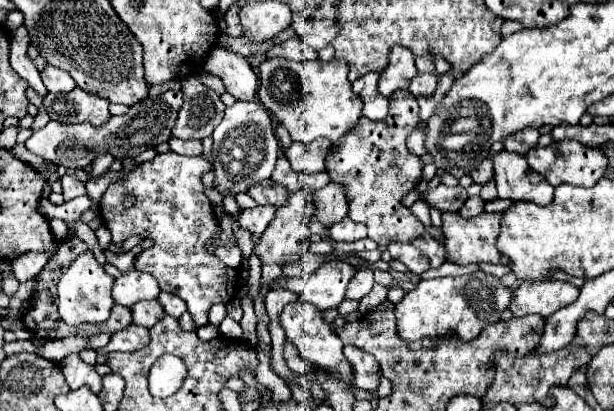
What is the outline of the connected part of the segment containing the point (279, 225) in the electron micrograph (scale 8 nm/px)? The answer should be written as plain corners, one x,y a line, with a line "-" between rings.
299,189
295,193
289,195
287,203
277,207
277,213
275,213
275,219
269,223
267,231
261,235
259,243
255,245
255,253
259,255
261,263
279,263
279,265
285,265
285,263
291,263
291,261
297,261
301,255
305,255
309,251
309,223
315,215
317,207
315,207
315,201
313,201
313,191
311,189

